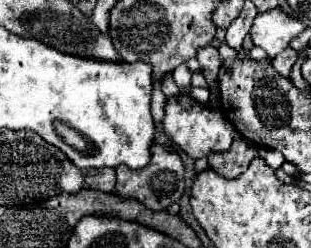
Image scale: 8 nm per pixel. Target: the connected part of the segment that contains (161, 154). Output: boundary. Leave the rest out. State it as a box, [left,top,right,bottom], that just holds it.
[116,145,184,211]

